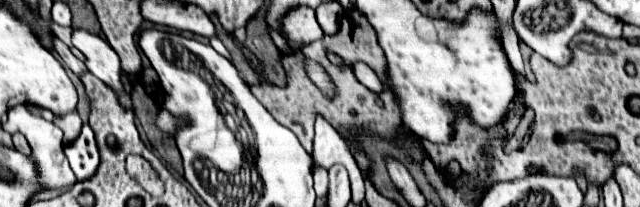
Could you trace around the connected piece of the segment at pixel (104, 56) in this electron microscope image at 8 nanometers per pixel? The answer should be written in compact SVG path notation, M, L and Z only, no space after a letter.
M74 29L72 45L86 55L88 71L92 75L96 75L100 81L104 81L110 89L114 89L114 93L118 95L118 101L124 109L134 111L132 99L120 81L120 73L122 73L120 59L116 55L116 51L108 45L108 41L102 39L100 35L92 35L84 29Z

